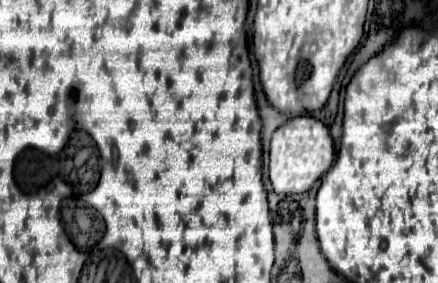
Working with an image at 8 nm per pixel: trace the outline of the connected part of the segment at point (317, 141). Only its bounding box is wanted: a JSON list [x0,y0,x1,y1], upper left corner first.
[270,118,334,194]

